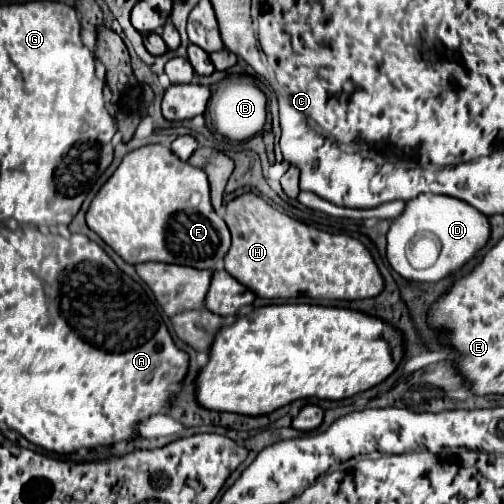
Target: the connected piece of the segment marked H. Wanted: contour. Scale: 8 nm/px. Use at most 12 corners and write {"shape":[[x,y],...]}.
{"shape":[[254,192],[228,202],[226,272],[260,298],[360,300],[362,242]]}

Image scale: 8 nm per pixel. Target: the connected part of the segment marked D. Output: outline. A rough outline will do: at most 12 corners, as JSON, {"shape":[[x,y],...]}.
{"shape":[[420,194],[388,230],[406,280],[438,282],[488,242],[462,200]]}

